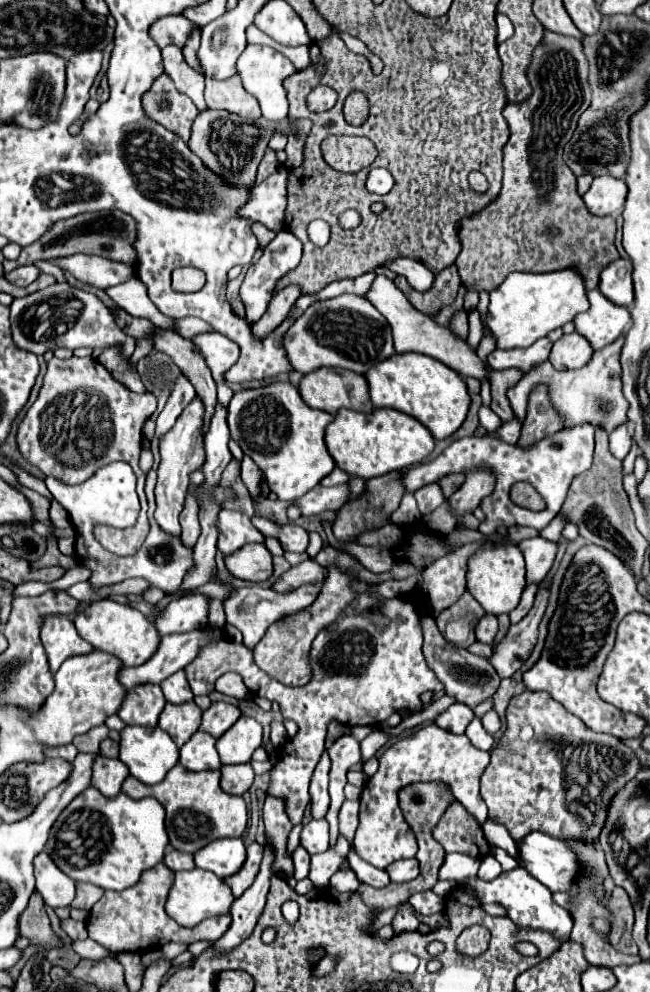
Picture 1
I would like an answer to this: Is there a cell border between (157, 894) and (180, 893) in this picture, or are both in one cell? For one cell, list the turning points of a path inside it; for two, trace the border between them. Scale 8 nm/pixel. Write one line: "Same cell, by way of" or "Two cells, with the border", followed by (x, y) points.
Two cells, with the border (175, 872), (175, 880), (165, 905), (167, 913), (179, 925), (184, 925), (185, 927), (196, 927), (205, 919), (212, 918)

